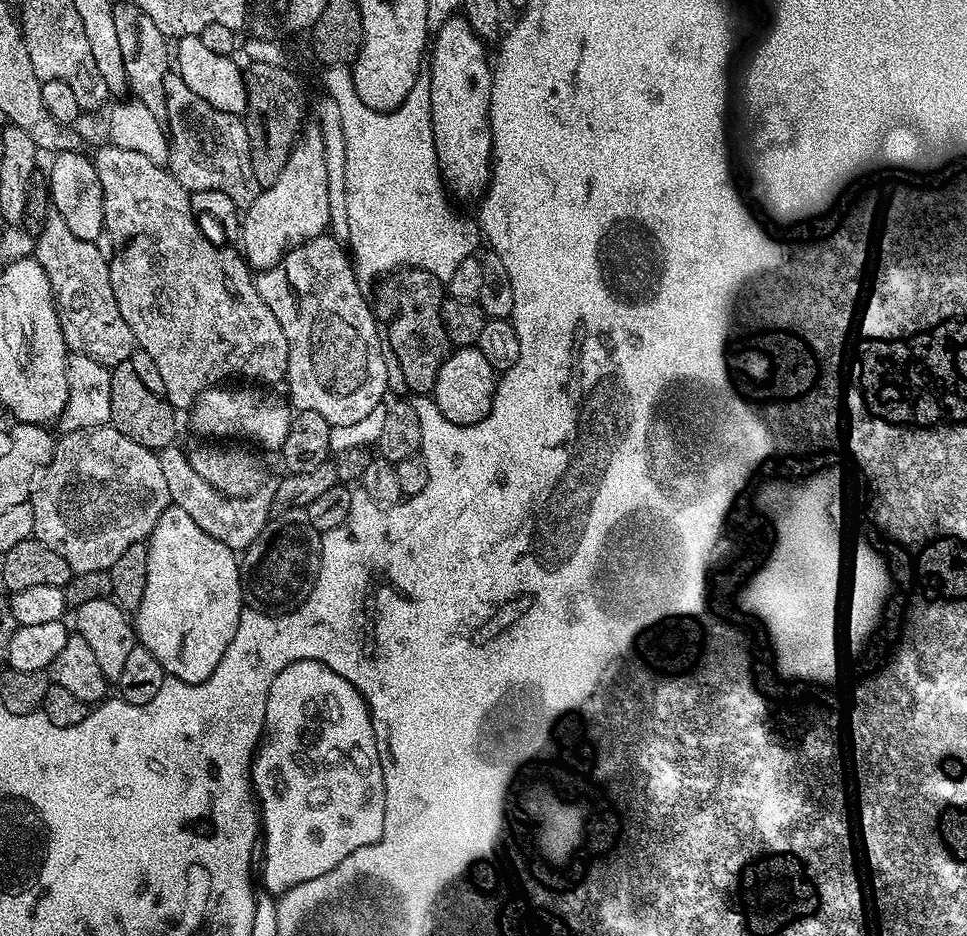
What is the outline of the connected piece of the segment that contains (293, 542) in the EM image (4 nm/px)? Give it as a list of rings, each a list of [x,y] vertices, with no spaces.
[[[303,508],[286,509],[273,515],[267,524],[267,532],[261,536],[256,548],[252,548],[245,565],[246,568],[252,569],[247,571],[247,576],[245,576],[245,581],[249,583],[249,595],[252,596],[248,604],[260,609],[261,613],[277,617],[288,615],[302,602],[306,602],[318,578],[321,535],[322,533],[310,522],[307,511]]]

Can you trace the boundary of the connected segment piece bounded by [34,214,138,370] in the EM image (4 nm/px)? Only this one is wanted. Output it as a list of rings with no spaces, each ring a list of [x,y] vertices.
[[[60,215],[49,216],[42,234],[35,237],[34,258],[50,278],[52,295],[56,297],[56,313],[64,340],[73,353],[94,358],[94,362],[111,370],[118,364],[129,363],[138,345],[110,286],[108,260],[100,253],[100,244],[83,240],[70,232]]]

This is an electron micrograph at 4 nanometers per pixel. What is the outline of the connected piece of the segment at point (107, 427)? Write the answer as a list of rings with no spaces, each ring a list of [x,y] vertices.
[[[106,423],[93,428],[65,432],[55,441],[52,460],[39,473],[38,479],[31,489],[30,503],[34,510],[32,536],[41,540],[46,546],[50,546],[50,550],[62,554],[62,558],[66,558],[66,562],[72,567],[73,573],[77,574],[86,571],[108,571],[114,566],[114,562],[118,562],[118,558],[124,553],[126,546],[145,543],[148,537],[152,535],[158,518],[162,518],[162,514],[172,504],[172,499],[170,498],[170,489],[166,487],[166,477],[162,474],[162,462],[159,455],[151,448],[138,446],[138,442],[134,442],[134,438],[126,438],[126,434],[122,434],[117,428],[112,427],[111,423]]]

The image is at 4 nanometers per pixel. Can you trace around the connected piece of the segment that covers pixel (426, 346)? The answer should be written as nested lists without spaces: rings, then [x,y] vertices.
[[[401,268],[381,279],[378,287],[380,289],[376,292],[376,300],[374,296],[374,315],[382,329],[383,339],[390,349],[391,359],[392,356],[396,359],[396,364],[400,367],[400,376],[410,391],[431,393],[436,387],[438,370],[450,351],[448,335],[440,313],[446,299],[445,285],[421,268]]]

